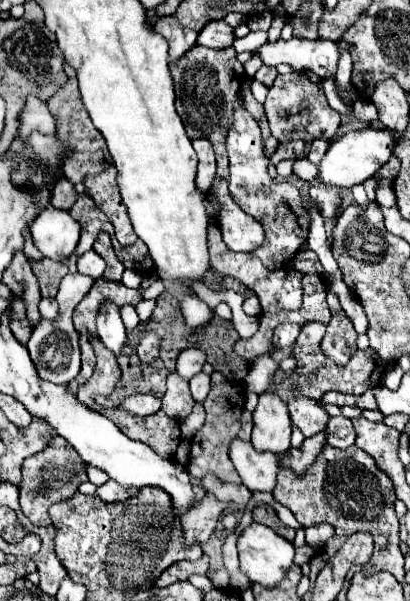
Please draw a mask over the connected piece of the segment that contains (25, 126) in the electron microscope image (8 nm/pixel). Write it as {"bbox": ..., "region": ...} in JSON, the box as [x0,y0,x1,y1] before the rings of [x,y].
{"bbox":[17,95,57,139],"region":[[[29,95],[25,101],[25,109],[21,113],[17,137],[27,139],[33,131],[55,137],[57,135],[57,121],[55,121],[55,115],[49,111],[47,101],[37,99],[35,95]]]}

